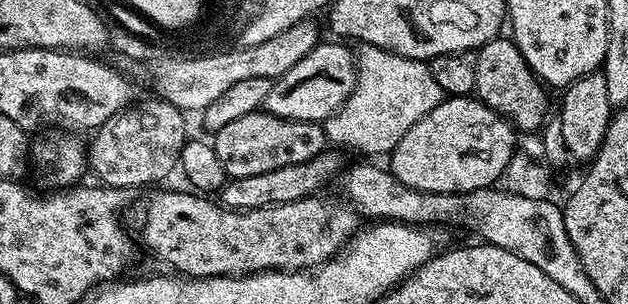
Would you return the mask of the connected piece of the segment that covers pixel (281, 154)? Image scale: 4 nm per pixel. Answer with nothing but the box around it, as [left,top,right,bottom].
[211,110,327,178]

